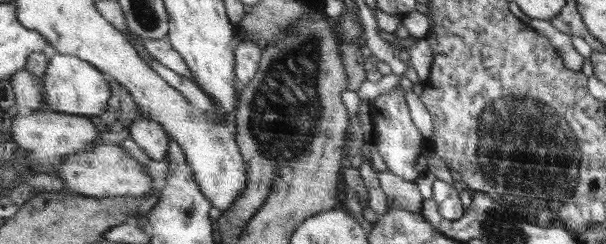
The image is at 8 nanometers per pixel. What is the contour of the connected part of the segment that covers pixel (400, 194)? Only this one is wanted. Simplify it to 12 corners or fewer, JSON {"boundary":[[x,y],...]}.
{"boundary":[[377,171],[388,205],[419,212],[424,197],[415,181]]}

